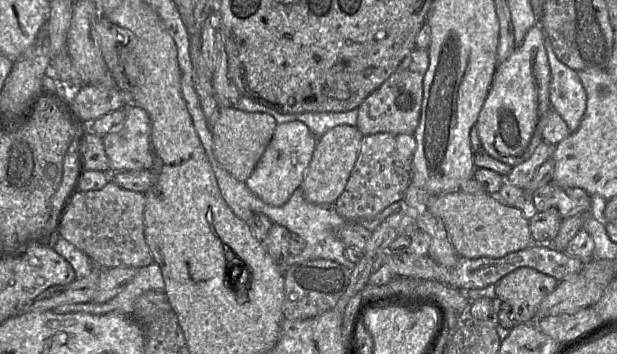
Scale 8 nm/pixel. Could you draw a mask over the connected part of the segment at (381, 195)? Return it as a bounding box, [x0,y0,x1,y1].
[334,132,411,221]

